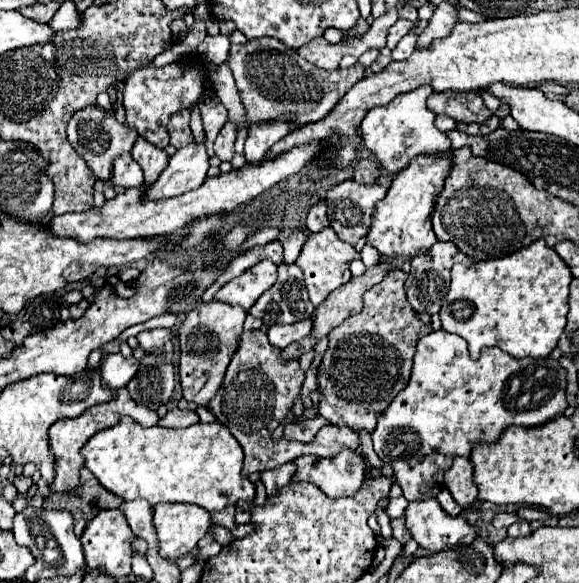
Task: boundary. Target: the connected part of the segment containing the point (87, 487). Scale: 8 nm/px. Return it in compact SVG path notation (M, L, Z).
M86 468L80 470L80 486L68 494L54 492L44 500L44 508L68 510L74 516L74 532L78 538L82 536L86 522L90 522L98 512L106 508L118 508L120 504L122 500L116 498L116 494L108 494L108 490L104 490Z

